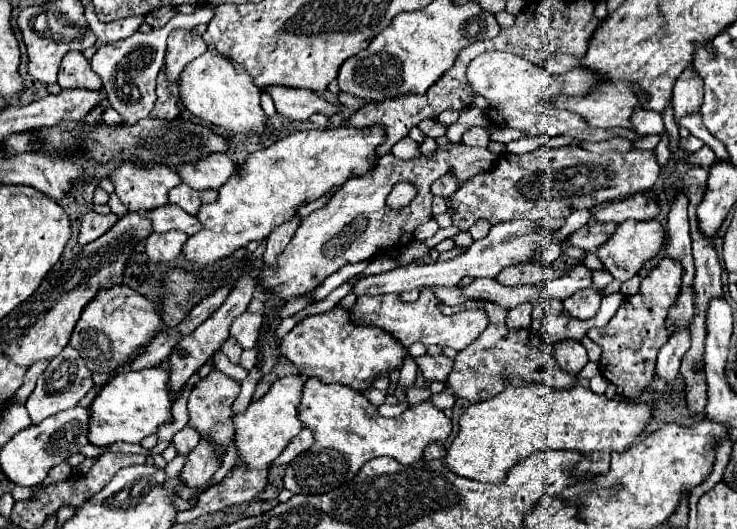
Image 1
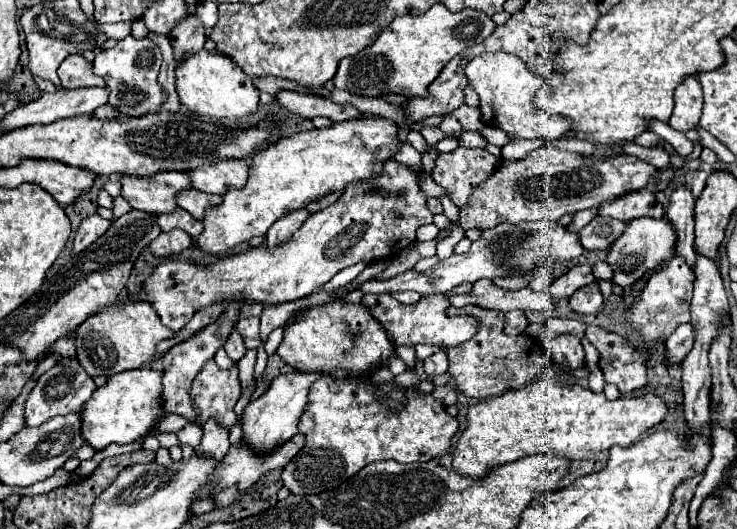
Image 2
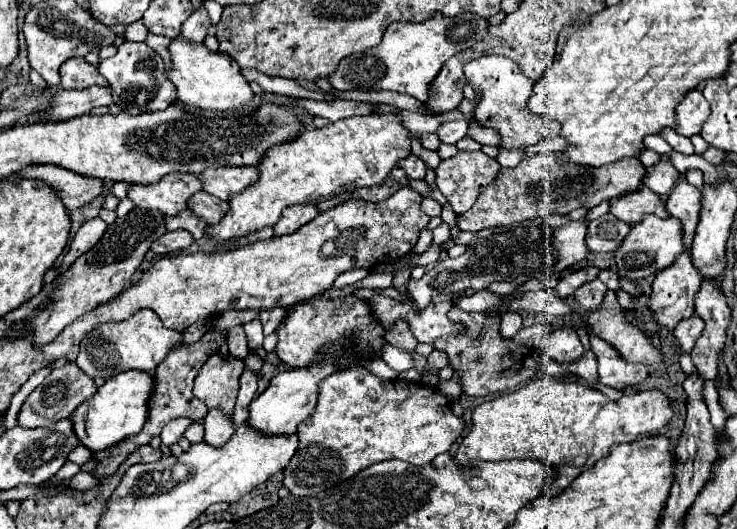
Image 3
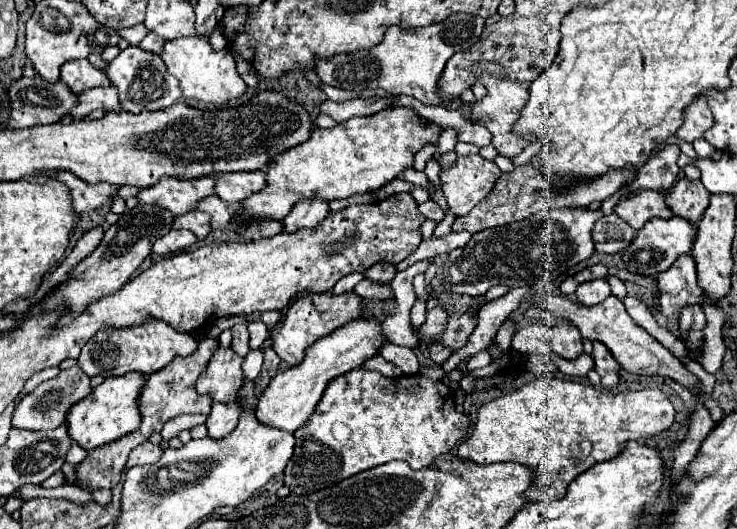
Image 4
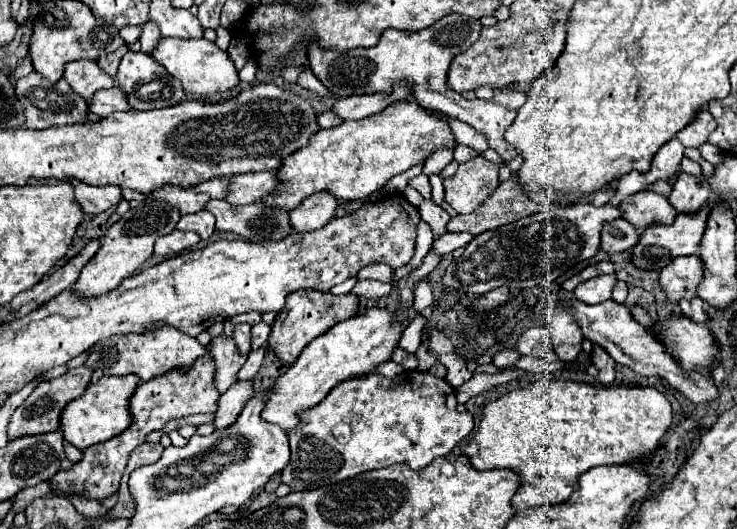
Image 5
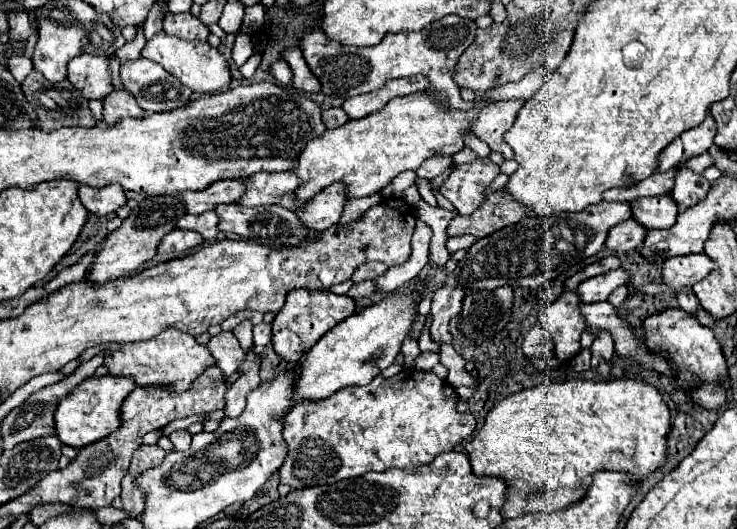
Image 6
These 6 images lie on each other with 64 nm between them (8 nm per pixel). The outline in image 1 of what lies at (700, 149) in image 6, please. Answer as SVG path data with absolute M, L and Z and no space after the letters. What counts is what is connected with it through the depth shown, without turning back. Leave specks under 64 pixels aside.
M688 66L680 74L680 78L676 80L674 90L672 90L676 120L700 108L700 104L702 104L702 88L704 88L704 82L700 80L700 76L696 76L696 70L692 66Z

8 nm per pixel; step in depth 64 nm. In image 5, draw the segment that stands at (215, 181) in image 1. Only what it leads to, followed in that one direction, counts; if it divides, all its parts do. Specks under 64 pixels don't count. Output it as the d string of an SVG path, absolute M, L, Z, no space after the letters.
M254 172L254 174L242 174L242 176L230 176L232 188L228 188L228 198L224 198L230 204L254 204L260 200L260 196L270 194L276 188L276 174L274 172Z

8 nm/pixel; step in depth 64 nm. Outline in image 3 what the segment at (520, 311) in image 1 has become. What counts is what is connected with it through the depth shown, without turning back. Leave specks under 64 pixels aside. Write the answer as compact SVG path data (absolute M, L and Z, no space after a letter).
M506 312L506 314L502 314L500 334L504 338L512 338L520 328L522 328L522 316L518 312Z

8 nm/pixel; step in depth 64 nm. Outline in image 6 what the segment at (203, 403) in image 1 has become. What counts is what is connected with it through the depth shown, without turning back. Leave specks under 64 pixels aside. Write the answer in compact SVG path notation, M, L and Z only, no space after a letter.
M220 332L218 336L212 336L212 340L206 344L210 354L216 360L216 366L222 370L224 380L228 380L244 362L244 352L232 332Z

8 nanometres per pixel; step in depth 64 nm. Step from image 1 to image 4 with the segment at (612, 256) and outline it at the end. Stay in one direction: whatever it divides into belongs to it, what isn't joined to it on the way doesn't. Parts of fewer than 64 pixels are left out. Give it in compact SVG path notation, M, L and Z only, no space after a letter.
M672 216L670 220L652 218L638 230L632 244L628 244L628 248L622 252L622 264L632 274L656 276L666 268L670 268L680 254L690 254L694 238L696 238L696 226L692 226L688 220L682 220L680 216Z

